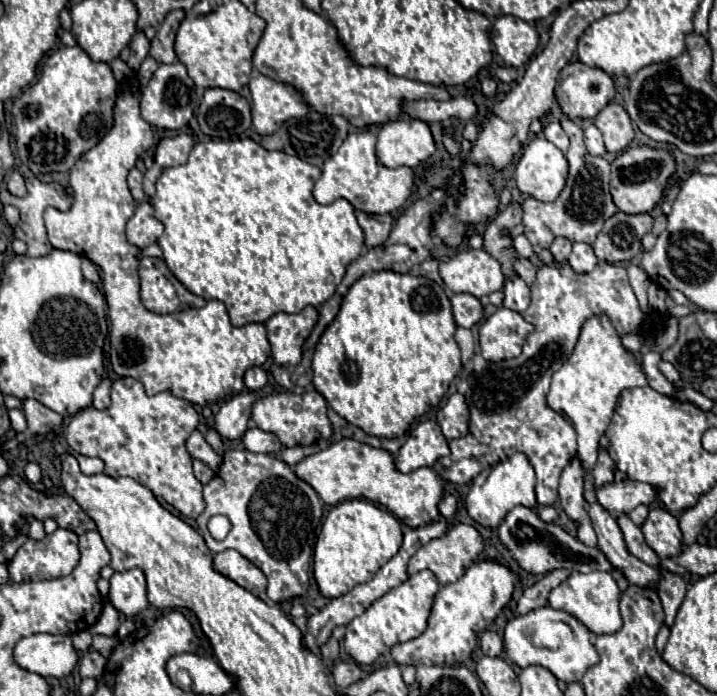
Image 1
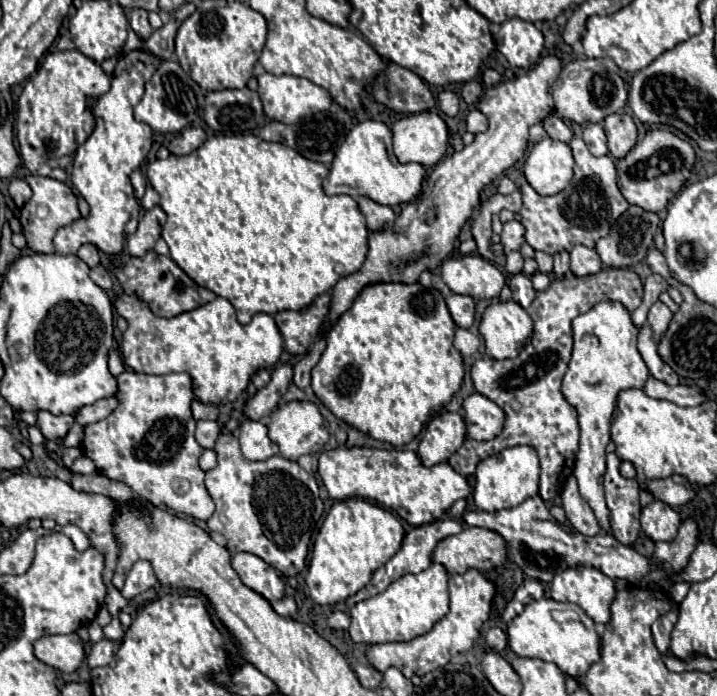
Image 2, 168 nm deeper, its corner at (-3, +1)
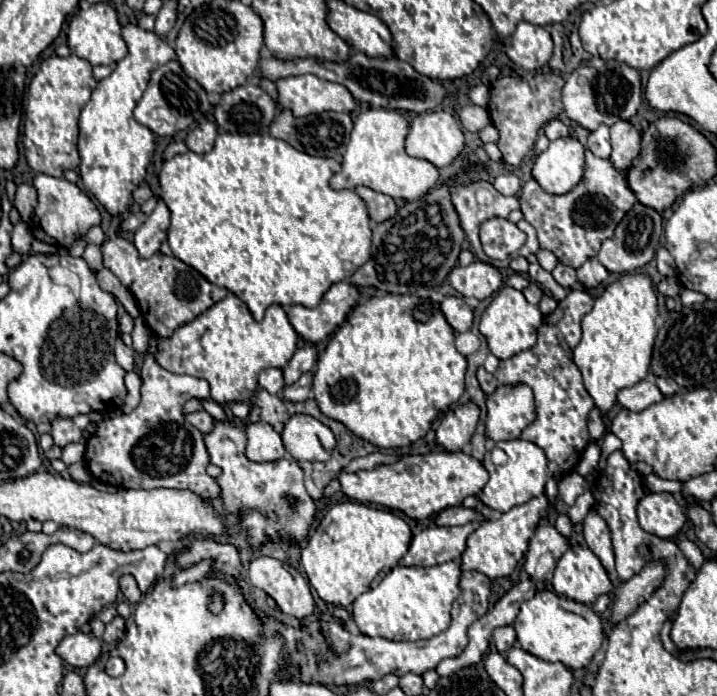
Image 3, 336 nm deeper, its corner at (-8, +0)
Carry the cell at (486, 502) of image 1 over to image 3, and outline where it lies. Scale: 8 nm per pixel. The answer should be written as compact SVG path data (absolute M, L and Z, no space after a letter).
M511 439L511 441L499 441L495 443L495 447L503 449L507 453L507 463L505 465L495 465L491 461L491 453L487 451L485 453L485 459L483 459L483 465L485 469L489 471L489 481L485 483L485 487L481 489L481 495L479 499L495 509L495 511L509 511L511 507L517 507L517 505L523 505L527 503L529 499L533 497L539 497L543 495L545 491L545 483L547 483L547 457L543 453L541 447L537 447L535 443L531 441L525 441L525 439Z

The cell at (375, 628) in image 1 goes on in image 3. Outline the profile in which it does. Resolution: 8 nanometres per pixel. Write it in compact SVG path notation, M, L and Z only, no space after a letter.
M447 561L433 567L397 565L383 577L383 581L375 589L369 589L355 599L353 619L359 631L369 637L383 637L393 641L419 641L435 637L451 623L451 605L461 595L459 577L459 561Z

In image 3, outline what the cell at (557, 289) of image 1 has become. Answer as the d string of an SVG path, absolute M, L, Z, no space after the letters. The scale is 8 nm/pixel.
M571 289L563 301L557 303L557 309L543 319L539 327L539 339L533 349L521 351L519 355L501 361L495 375L487 373L483 367L477 371L477 379L481 389L489 395L499 387L499 383L527 383L535 395L537 419L529 425L521 439L539 445L549 459L551 475L567 475L579 463L581 453L589 445L587 433L587 415L593 409L595 401L583 387L581 373L573 361L573 349L581 339L581 319L593 307L593 299L585 289Z

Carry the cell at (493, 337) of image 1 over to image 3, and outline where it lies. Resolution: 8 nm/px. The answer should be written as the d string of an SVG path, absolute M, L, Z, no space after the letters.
M505 285L497 291L493 301L485 309L481 323L479 323L479 331L487 339L487 345L493 355L497 355L499 359L509 359L525 349L531 349L537 343L537 329L539 329L541 321L543 321L543 315L539 311L539 307L527 303L527 299L523 297L521 291Z

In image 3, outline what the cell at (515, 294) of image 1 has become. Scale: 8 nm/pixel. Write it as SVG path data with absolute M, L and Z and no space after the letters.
M529 283L529 287L523 289L523 295L531 305L539 305L539 301L543 297L543 289L537 283Z

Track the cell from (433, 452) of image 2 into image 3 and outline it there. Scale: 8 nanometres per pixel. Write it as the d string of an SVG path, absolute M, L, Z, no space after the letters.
M473 401L449 409L437 429L437 443L441 443L445 451L465 449L475 433L479 417L481 411Z

